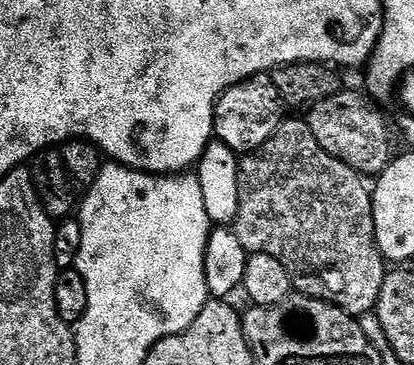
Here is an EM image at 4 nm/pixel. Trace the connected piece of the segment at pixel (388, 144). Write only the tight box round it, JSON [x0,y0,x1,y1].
[306,91,398,175]

